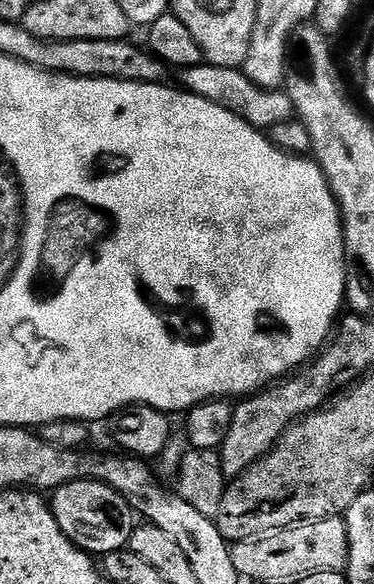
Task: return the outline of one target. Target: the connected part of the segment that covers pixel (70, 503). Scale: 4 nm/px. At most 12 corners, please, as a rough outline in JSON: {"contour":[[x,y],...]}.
{"contour":[[75,479],[51,492],[58,529],[93,557],[125,550],[138,515]]}

